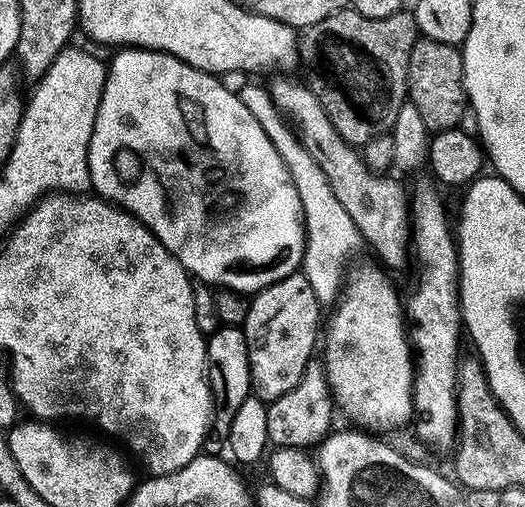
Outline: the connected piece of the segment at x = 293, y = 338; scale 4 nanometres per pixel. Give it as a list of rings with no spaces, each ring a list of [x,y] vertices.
[[[302,272],[285,276],[285,280],[277,280],[277,284],[258,290],[250,302],[241,329],[249,352],[251,392],[254,397],[268,403],[297,388],[305,364],[309,364],[316,353],[315,341],[321,338],[321,304],[317,292],[313,292],[313,284],[309,284]]]

